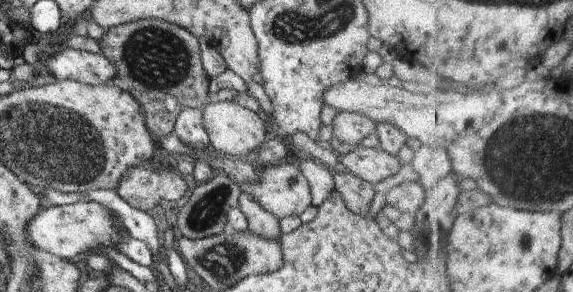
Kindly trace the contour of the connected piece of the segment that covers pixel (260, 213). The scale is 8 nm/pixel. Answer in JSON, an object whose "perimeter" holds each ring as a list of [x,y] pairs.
{"perimeter":[[[240,194],[237,207],[247,221],[247,230],[255,236],[265,240],[280,241],[279,219],[270,212],[263,210],[258,202],[255,202],[249,195]]]}

